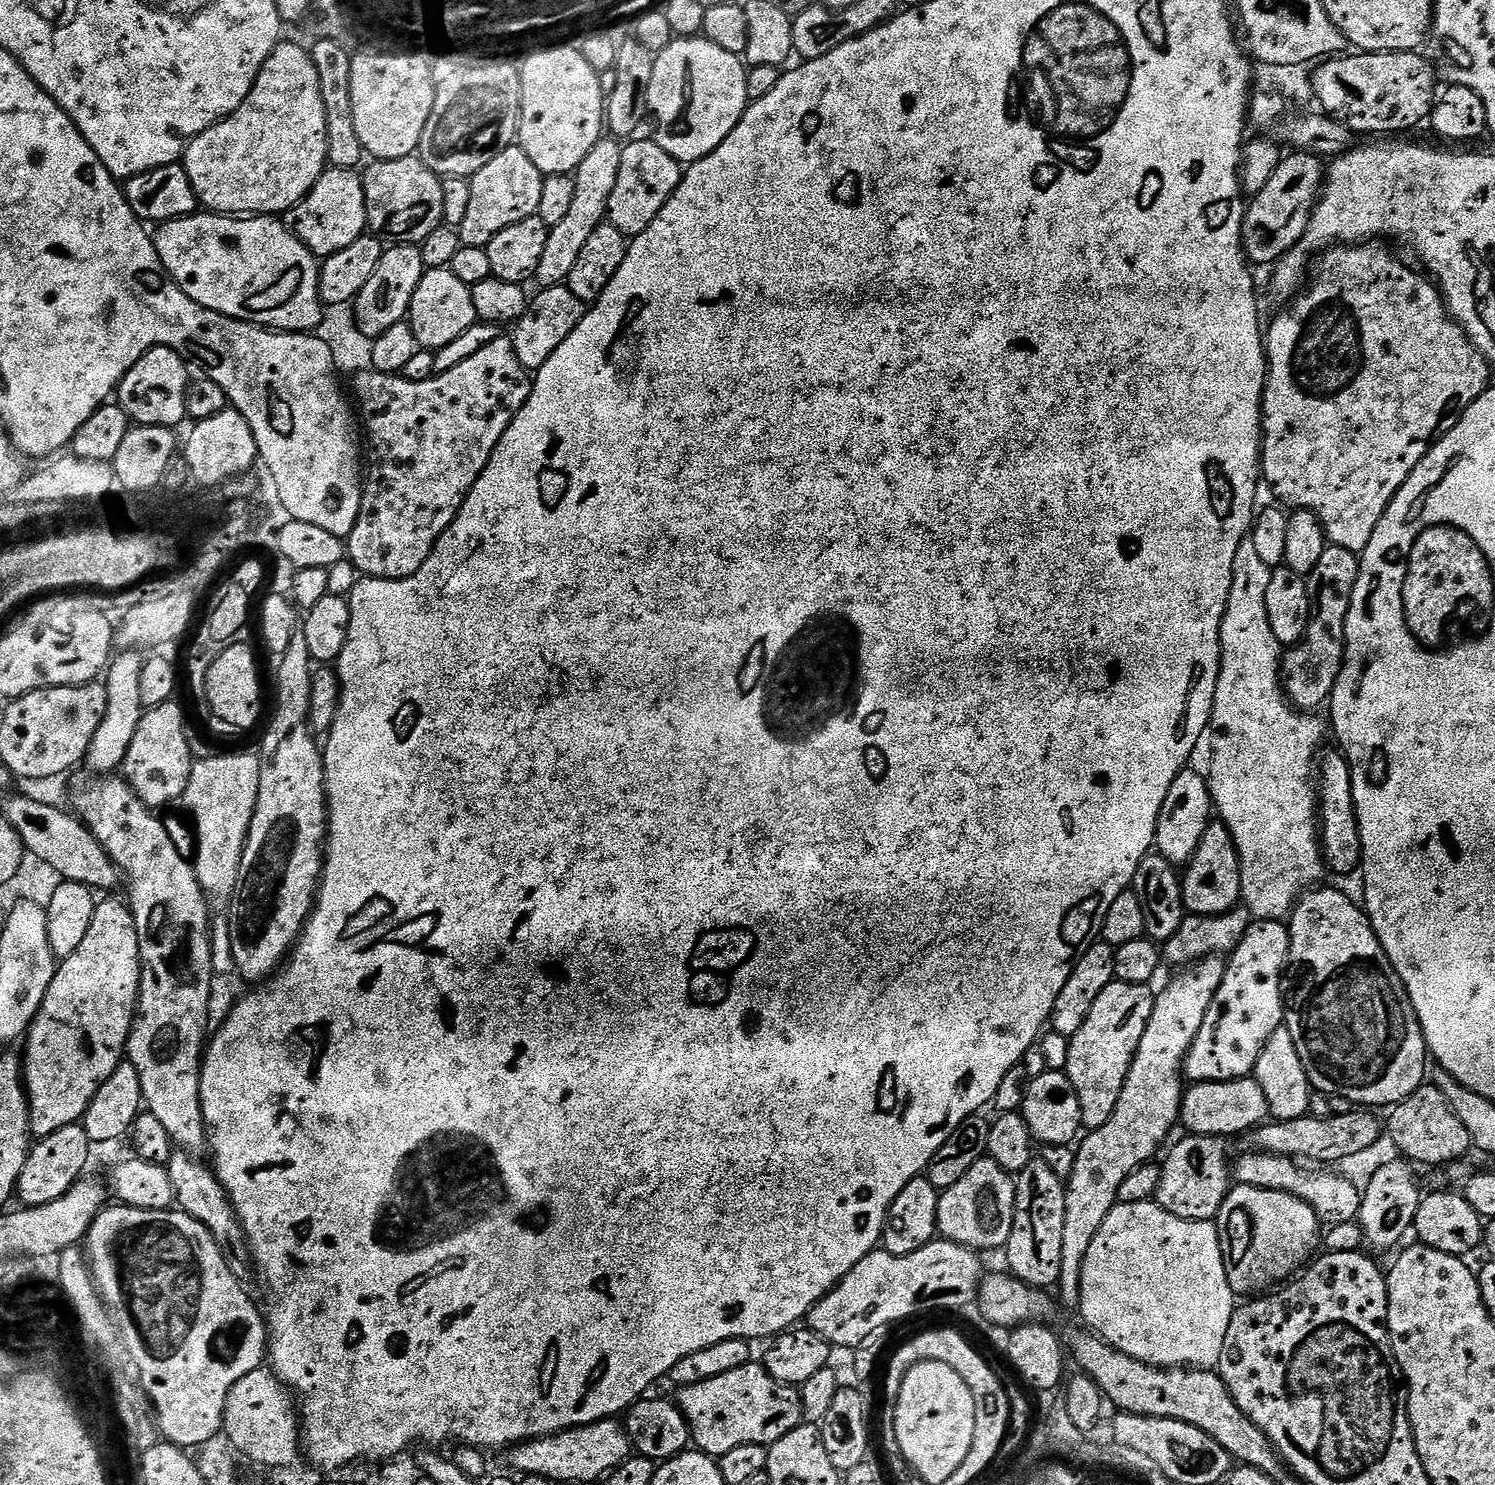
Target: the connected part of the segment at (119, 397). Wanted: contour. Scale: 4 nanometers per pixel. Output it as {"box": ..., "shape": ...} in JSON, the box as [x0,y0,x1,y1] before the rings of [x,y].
{"box":[115,347,190,429],"shape":[[[175,347],[152,348],[146,354],[142,354],[142,358],[138,358],[138,362],[134,362],[134,366],[130,366],[130,370],[122,378],[120,385],[116,387],[115,399],[120,407],[126,410],[128,417],[137,425],[149,428],[179,429],[179,424],[185,423],[188,414],[186,410],[188,389],[190,387],[188,371],[190,371],[189,365]]]}

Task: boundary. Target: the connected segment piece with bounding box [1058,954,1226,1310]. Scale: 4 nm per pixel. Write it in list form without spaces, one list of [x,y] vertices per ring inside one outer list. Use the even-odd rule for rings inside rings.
[[[1223,955],[1205,956],[1187,965],[1185,972],[1180,972],[1168,984],[1165,992],[1156,992],[1154,1010],[1146,1028],[1146,1034],[1139,1043],[1134,1062],[1130,1066],[1130,1074],[1126,1074],[1126,1082],[1122,1086],[1122,1094],[1118,1094],[1118,1106],[1114,1106],[1114,1114],[1110,1114],[1110,1122],[1106,1126],[1091,1129],[1079,1141],[1073,1172],[1066,1176],[1066,1227],[1062,1230],[1062,1270],[1060,1271],[1060,1300],[1072,1310],[1079,1309],[1080,1287],[1082,1286],[1082,1264],[1086,1262],[1086,1250],[1090,1250],[1090,1242],[1094,1242],[1094,1234],[1106,1222],[1106,1214],[1118,1202],[1118,1190],[1134,1170],[1149,1163],[1160,1147],[1165,1147],[1164,1139],[1172,1132],[1175,1124],[1181,1123],[1180,1107],[1186,1091],[1184,1060],[1188,1051],[1194,1046],[1202,1024],[1206,1022],[1206,1014],[1218,994],[1224,981],[1226,960]]]

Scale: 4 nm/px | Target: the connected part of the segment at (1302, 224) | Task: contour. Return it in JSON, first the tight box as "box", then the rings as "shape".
{"box":[1244,151,1326,265],"shape":[[[1293,151],[1293,156],[1285,155],[1280,165],[1274,170],[1270,182],[1266,182],[1265,188],[1251,197],[1244,214],[1244,255],[1253,265],[1275,265],[1288,251],[1294,247],[1306,234],[1308,221],[1312,218],[1312,211],[1316,209],[1316,202],[1320,199],[1326,179],[1326,164],[1318,155],[1309,151]]]}

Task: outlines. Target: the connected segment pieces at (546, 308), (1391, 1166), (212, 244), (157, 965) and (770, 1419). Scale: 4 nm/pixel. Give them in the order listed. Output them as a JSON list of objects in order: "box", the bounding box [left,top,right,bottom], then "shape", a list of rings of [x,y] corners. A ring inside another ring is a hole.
[{"box":[510,284,586,374],"shape":[[[563,284],[540,288],[537,293],[537,296],[533,295],[529,299],[528,309],[521,314],[510,333],[514,354],[518,354],[518,362],[522,362],[522,366],[532,374],[546,366],[550,354],[554,354],[554,350],[558,350],[558,346],[562,346],[562,342],[566,342],[566,338],[574,334],[586,311],[586,304]]]},{"box":[1358,1159,1422,1248],"shape":[[[1395,1159],[1386,1161],[1362,1188],[1358,1223],[1363,1239],[1376,1248],[1392,1248],[1407,1232],[1409,1235],[1413,1231],[1422,1199],[1420,1184],[1416,1181],[1417,1169],[1407,1159]]]},{"box":[154,214,325,332],"shape":[[[193,214],[183,216],[177,220],[168,220],[155,229],[154,239],[158,258],[168,272],[168,277],[177,284],[198,306],[206,306],[218,314],[226,314],[230,318],[245,320],[248,324],[258,324],[261,328],[271,328],[278,332],[306,332],[316,330],[323,318],[325,305],[320,299],[320,264],[316,257],[304,243],[299,240],[290,229],[284,225],[283,219],[276,216],[253,216],[251,218],[233,218],[227,214]]]},{"box":[75,774,214,1154],"shape":[[[104,774],[99,778],[92,778],[88,785],[81,790],[76,796],[75,813],[79,819],[83,820],[89,828],[92,829],[92,835],[98,838],[98,842],[107,850],[108,857],[116,863],[117,869],[128,879],[128,896],[126,895],[127,903],[130,905],[134,914],[134,922],[138,930],[138,946],[140,947],[140,1003],[138,1005],[138,1015],[136,1023],[132,1026],[132,1034],[128,1039],[128,1050],[126,1053],[127,1063],[134,1066],[134,1070],[138,1070],[138,1078],[142,1082],[142,1092],[144,1094],[144,1104],[147,1111],[154,1114],[154,1118],[158,1118],[158,1122],[162,1122],[162,1126],[170,1134],[173,1145],[177,1149],[183,1150],[191,1154],[200,1154],[200,1151],[209,1147],[208,1142],[208,1125],[202,1114],[202,1098],[200,1097],[200,1069],[204,1062],[204,1054],[206,1051],[206,1041],[210,1036],[210,1028],[208,1032],[208,1011],[212,1008],[212,980],[214,973],[212,967],[212,921],[210,919],[210,903],[204,896],[204,889],[199,884],[193,868],[193,861],[183,856],[176,849],[176,844],[172,841],[172,836],[168,833],[168,828],[159,820],[157,813],[153,809],[147,808],[138,798],[138,794],[134,794],[134,790],[128,784],[128,781],[116,774]]]},{"box":[678,1362,804,1458],"shape":[[[749,1362],[738,1370],[718,1374],[718,1378],[706,1378],[706,1382],[694,1382],[694,1386],[680,1388],[678,1394],[680,1409],[692,1429],[691,1443],[713,1458],[738,1446],[777,1444],[804,1420],[799,1391],[791,1384],[779,1384],[760,1362]]]}]

